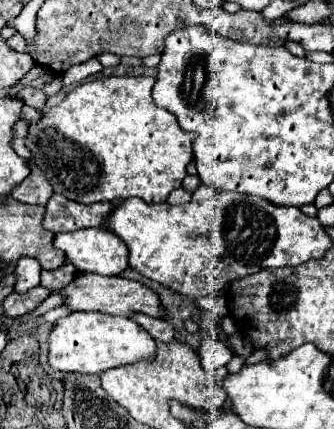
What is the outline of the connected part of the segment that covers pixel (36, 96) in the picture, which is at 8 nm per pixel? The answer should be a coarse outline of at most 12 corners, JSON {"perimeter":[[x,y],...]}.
{"perimeter":[[24,89],[18,99],[40,113],[46,111],[44,91]]}

